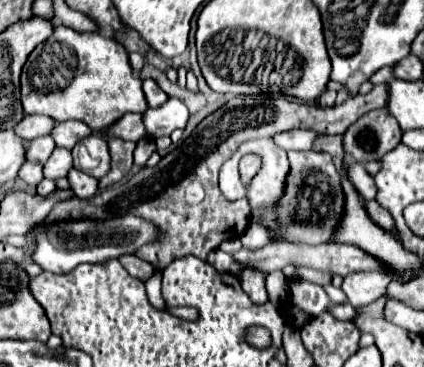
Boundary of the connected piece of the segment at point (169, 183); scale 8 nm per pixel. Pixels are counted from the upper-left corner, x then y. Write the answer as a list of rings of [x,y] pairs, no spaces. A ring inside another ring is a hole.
[[[387,83],[375,85],[367,95],[349,97],[343,105],[325,109],[319,109],[315,103],[305,105],[301,101],[291,101],[285,95],[273,93],[261,97],[237,97],[233,105],[227,103],[223,109],[205,117],[189,135],[189,139],[169,155],[161,157],[155,167],[143,167],[129,181],[111,185],[93,199],[83,201],[71,197],[67,201],[59,201],[45,223],[59,219],[109,219],[117,215],[137,215],[157,223],[163,233],[161,243],[145,245],[141,251],[137,251],[137,257],[151,263],[155,271],[163,271],[171,261],[187,255],[207,259],[207,255],[215,251],[221,241],[239,239],[249,225],[249,201],[229,201],[221,195],[217,185],[221,165],[243,141],[273,137],[291,129],[313,129],[323,135],[343,135],[361,115],[377,107],[385,107],[387,91]]]

